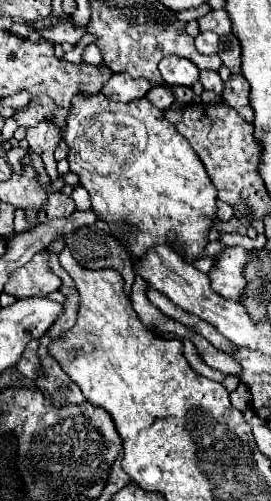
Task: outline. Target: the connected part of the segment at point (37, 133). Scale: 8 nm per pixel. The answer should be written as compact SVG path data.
M43 121L39 123L37 127L29 127L27 129L27 143L31 147L31 151L35 151L41 159L43 159L43 165L45 165L45 171L49 177L55 177L55 157L53 157L53 151L57 147L57 143L61 141L63 137L63 131L49 123L49 121Z

